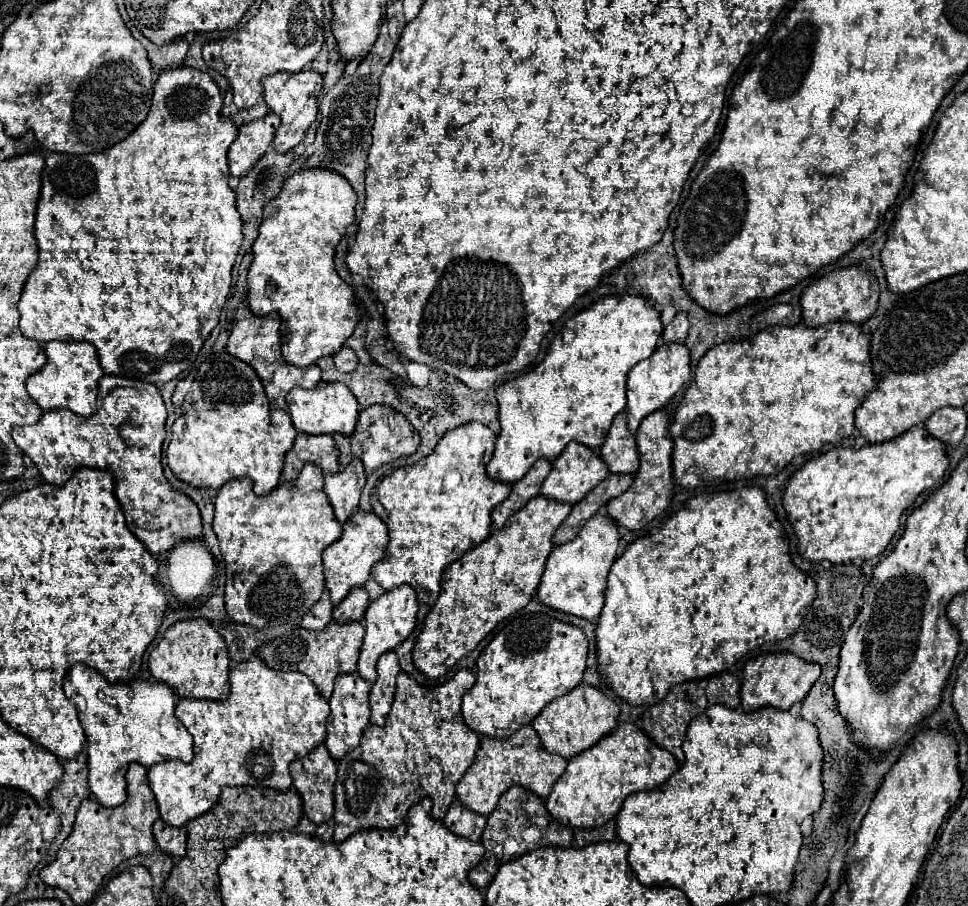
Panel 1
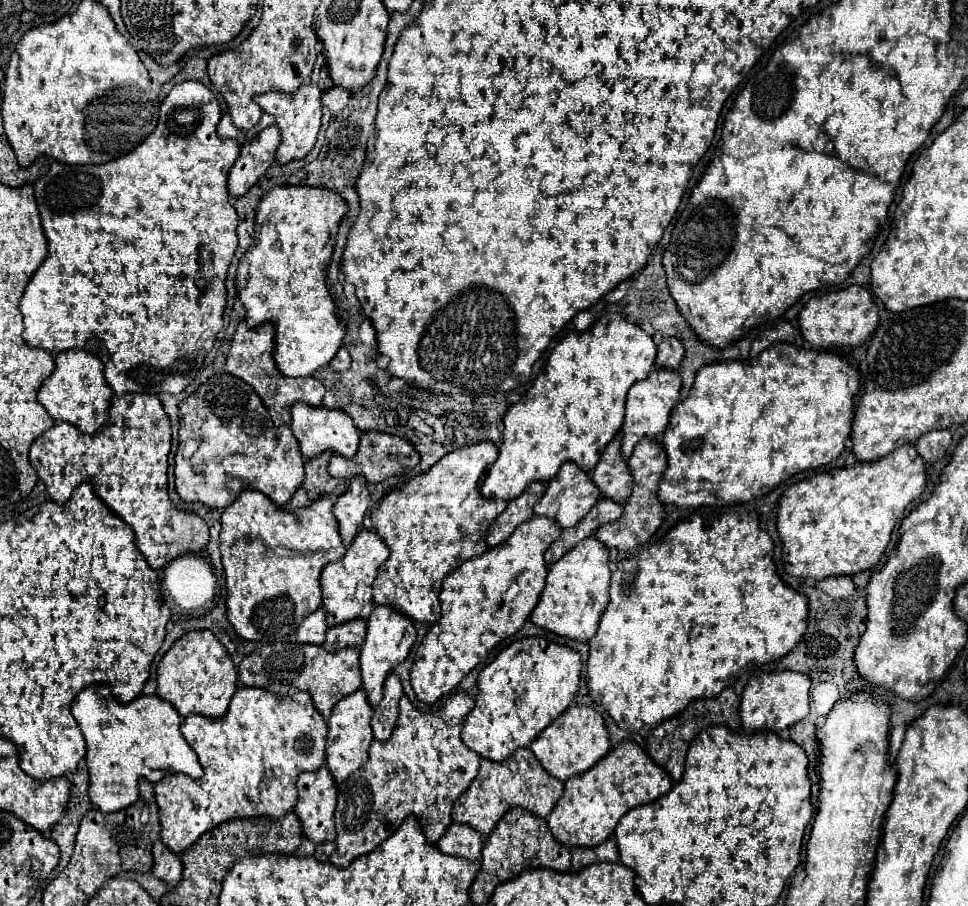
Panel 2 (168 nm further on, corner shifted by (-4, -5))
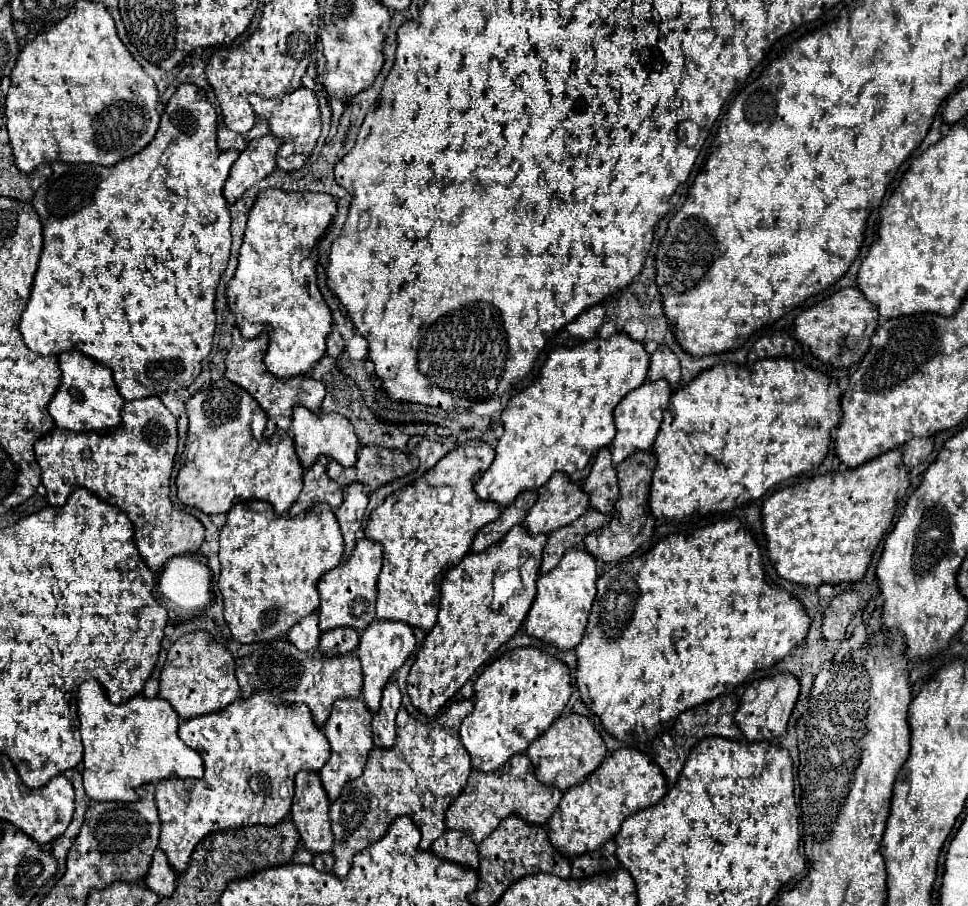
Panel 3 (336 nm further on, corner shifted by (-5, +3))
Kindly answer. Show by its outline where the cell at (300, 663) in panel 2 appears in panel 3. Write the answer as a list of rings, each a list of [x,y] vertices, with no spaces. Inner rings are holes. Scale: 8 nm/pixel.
[[[274,640],[256,652],[236,660],[236,678],[240,684],[240,698],[250,698],[256,692],[268,692],[282,704],[306,704],[318,728],[330,716],[332,704],[340,698],[360,698],[362,670],[356,654],[326,658],[316,652],[302,652],[288,640]]]

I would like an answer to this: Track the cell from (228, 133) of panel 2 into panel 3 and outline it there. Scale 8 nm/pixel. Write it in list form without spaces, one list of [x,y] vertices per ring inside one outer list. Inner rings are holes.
[[[222,126],[218,130],[218,148],[220,150],[238,150],[238,152],[242,152],[246,148],[246,138],[242,134],[234,134],[234,132],[226,130],[226,126]]]

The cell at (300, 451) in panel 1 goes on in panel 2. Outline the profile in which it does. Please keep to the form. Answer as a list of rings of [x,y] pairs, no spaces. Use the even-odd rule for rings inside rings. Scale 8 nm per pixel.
[[[325,450],[319,456],[305,460],[305,480],[297,488],[297,492],[293,494],[289,504],[285,506],[287,510],[297,510],[301,506],[307,506],[313,502],[313,498],[317,498],[321,494],[343,494],[345,492],[347,482],[333,478],[327,472],[329,458],[331,458],[331,452]]]

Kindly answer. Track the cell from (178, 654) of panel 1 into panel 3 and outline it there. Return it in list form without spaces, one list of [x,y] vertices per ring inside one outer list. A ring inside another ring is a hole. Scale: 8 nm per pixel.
[[[192,632],[182,638],[178,638],[166,658],[166,664],[162,668],[160,676],[160,698],[168,700],[176,714],[182,720],[190,720],[194,716],[218,712],[238,700],[240,686],[234,676],[234,658],[232,654],[208,632]]]

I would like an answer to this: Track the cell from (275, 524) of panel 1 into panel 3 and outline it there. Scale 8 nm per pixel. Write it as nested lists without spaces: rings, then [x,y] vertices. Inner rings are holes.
[[[250,500],[250,502],[240,502],[236,504],[230,512],[228,512],[228,520],[224,524],[224,528],[220,530],[220,564],[222,564],[222,572],[220,572],[220,592],[224,596],[224,620],[232,632],[232,638],[240,644],[252,644],[252,642],[262,642],[262,640],[270,640],[270,638],[276,638],[284,632],[288,632],[294,624],[298,624],[304,616],[308,616],[310,612],[314,612],[320,604],[320,596],[318,596],[318,580],[332,568],[336,568],[342,560],[342,550],[344,550],[344,540],[342,540],[342,534],[340,534],[340,526],[336,522],[336,516],[332,512],[330,506],[318,506],[314,508],[312,512],[306,514],[306,520],[300,520],[300,522],[294,522],[294,520],[286,520],[286,518],[280,518],[274,514],[272,506],[268,502],[262,502],[262,500]]]

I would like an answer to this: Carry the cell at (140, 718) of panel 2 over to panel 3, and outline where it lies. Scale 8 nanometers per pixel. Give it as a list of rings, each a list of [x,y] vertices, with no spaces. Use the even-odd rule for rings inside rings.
[[[86,680],[76,692],[78,718],[80,718],[80,736],[84,744],[84,790],[92,800],[114,800],[114,802],[134,802],[138,794],[134,792],[142,784],[160,782],[164,778],[196,778],[204,776],[204,762],[196,750],[188,748],[178,738],[178,714],[170,702],[162,698],[144,698],[142,694],[126,700],[124,704],[112,704],[106,698],[104,688],[96,680]]]

